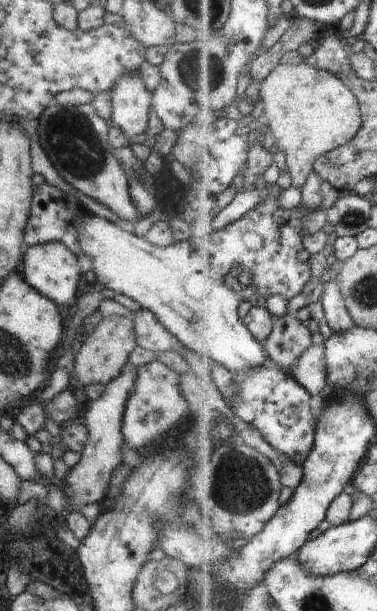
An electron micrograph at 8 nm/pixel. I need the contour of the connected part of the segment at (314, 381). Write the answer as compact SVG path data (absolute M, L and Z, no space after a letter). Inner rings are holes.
M314 343L300 357L300 361L296 361L296 365L291 371L298 383L302 383L312 393L314 399L319 399L322 393L326 391L326 387L330 385L326 345L316 345Z

